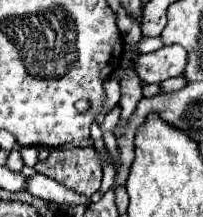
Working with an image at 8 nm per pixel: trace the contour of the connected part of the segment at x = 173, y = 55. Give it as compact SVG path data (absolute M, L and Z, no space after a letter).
M165 45L159 51L141 55L137 75L143 83L163 83L169 77L183 75L187 67L187 51L181 45Z

